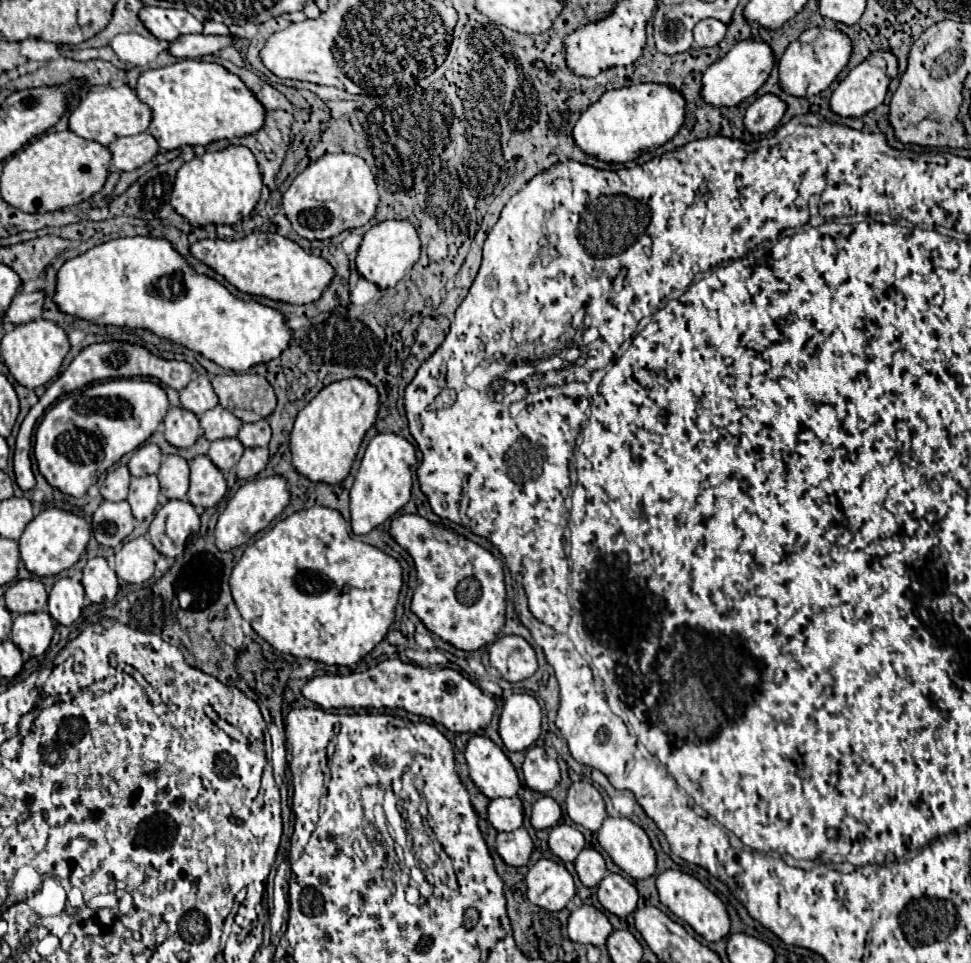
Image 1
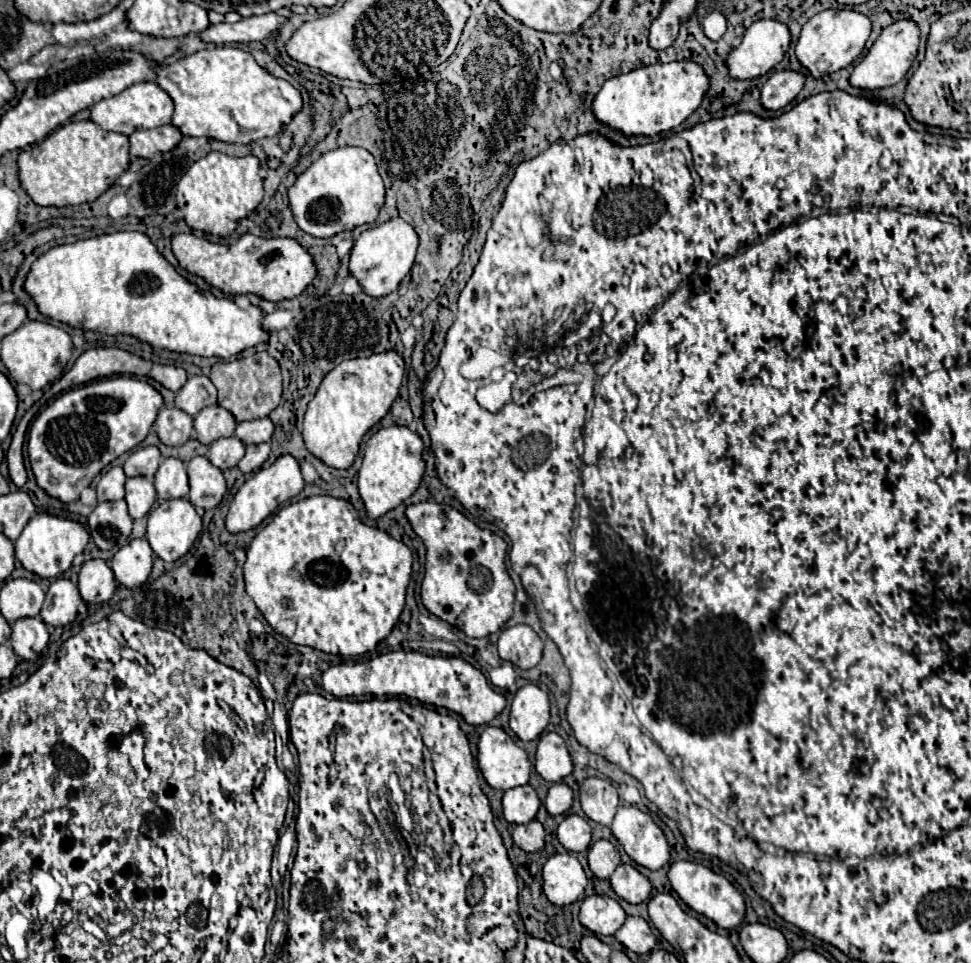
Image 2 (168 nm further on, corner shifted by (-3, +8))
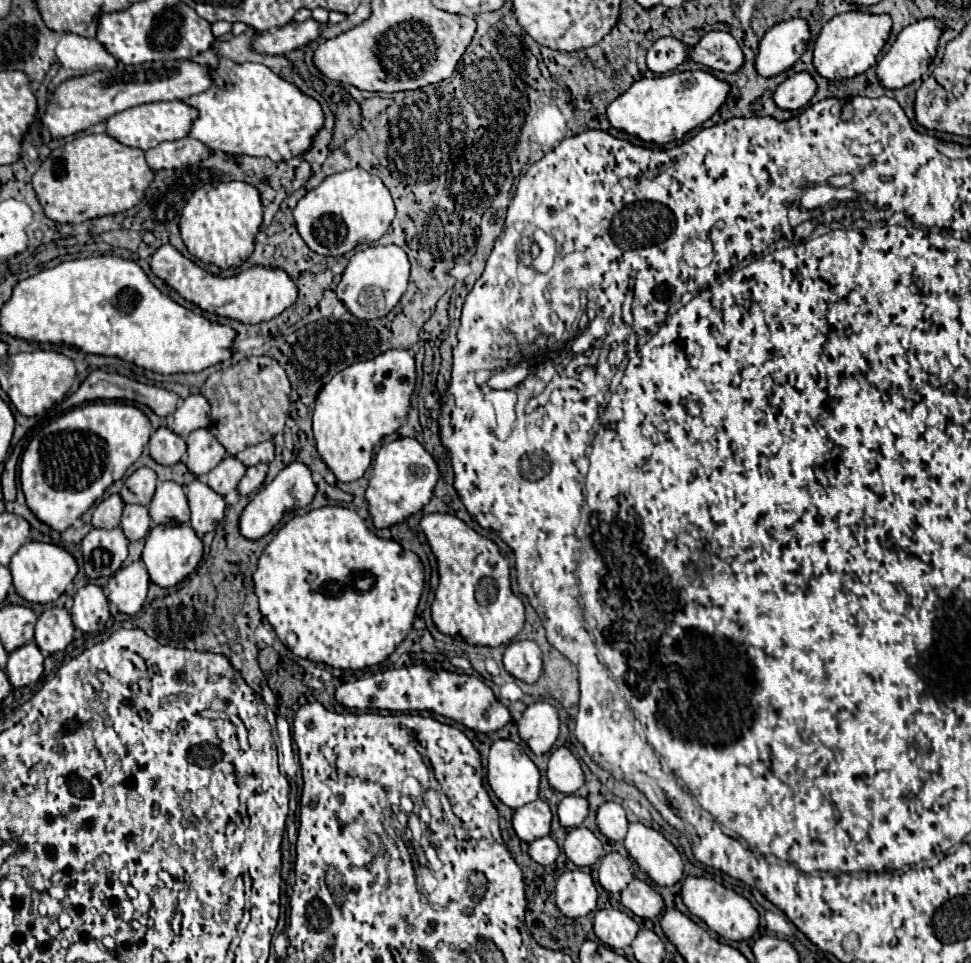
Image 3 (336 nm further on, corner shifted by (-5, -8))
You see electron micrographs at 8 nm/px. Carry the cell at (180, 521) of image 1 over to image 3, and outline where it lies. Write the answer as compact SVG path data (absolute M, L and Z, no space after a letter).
M165 524L155 526L147 534L141 560L145 562L153 584L157 584L159 588L171 588L197 568L201 556L203 556L203 542L197 538L197 534L189 524Z

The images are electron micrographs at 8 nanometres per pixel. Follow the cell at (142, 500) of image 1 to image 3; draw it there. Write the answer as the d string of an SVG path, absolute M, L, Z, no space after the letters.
M125 504L123 518L121 518L121 530L125 532L125 538L129 542L137 542L147 536L149 532L149 510L145 506L137 504Z

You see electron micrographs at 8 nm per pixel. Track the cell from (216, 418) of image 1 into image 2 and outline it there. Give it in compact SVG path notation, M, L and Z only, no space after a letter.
M217 404L203 408L195 416L195 432L197 432L195 438L203 444L211 444L217 438L233 436L235 428L237 428L235 416L231 416L231 412L227 412L225 408L219 408Z

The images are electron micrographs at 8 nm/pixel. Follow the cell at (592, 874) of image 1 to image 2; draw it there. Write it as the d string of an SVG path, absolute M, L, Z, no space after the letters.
M597 840L587 850L587 862L595 878L609 878L621 864L617 848L609 840Z

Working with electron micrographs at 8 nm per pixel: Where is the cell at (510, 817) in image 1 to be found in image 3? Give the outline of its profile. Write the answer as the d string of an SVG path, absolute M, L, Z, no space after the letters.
M535 800L515 810L513 828L523 842L531 844L551 832L551 818L553 814L549 804L545 800Z

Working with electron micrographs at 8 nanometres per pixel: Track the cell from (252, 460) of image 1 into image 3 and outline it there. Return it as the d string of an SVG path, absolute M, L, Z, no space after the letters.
M257 464L257 466L249 466L245 476L241 478L237 490L239 494L243 496L249 496L253 492L257 492L261 486L263 486L263 480L265 480L265 474L267 474L267 464Z

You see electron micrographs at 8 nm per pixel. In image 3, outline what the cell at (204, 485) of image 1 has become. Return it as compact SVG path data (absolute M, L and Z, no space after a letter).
M197 478L185 486L185 492L191 508L189 524L197 532L197 536L203 538L207 532L213 532L221 522L225 512L225 500Z

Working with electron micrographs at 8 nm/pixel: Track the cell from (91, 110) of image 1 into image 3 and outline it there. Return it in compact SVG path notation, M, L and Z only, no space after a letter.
M173 100L173 102L151 102L151 104L141 104L129 110L123 110L107 120L107 134L113 136L115 140L123 142L125 146L131 148L141 148L149 150L159 146L161 142L167 140L179 140L185 138L191 130L193 120L199 116L197 108L185 104L183 100Z

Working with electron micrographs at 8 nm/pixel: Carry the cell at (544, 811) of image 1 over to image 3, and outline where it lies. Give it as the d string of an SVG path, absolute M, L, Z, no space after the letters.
M571 794L571 796L565 796L559 804L559 820L561 820L561 826L565 828L577 828L583 824L585 816L589 812L589 802L587 798L583 796L577 796L577 794Z

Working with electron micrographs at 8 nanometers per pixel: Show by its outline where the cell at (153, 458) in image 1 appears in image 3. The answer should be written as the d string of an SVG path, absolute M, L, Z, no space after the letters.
M139 468L125 480L119 496L125 504L147 506L155 494L155 482L157 474L151 468Z

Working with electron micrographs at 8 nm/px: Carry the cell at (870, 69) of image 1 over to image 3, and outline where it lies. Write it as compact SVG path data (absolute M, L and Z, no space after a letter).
M933 18L917 20L915 24L909 24L907 28L903 28L903 32L893 42L891 50L877 64L879 82L885 88L895 90L895 88L903 88L903 86L919 80L927 72L927 66L933 60L933 54L937 54L939 38L943 32L945 32L945 24L941 24L941 20L933 20Z

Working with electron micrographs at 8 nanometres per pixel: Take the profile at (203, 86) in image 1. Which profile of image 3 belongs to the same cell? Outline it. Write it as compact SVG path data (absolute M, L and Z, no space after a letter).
M245 62L245 64L235 64L233 68L219 66L213 72L211 88L191 96L185 102L199 110L199 118L193 122L193 128L189 134L191 138L201 140L213 152L221 150L229 154L267 156L273 162L285 162L285 160L291 160L293 156L303 156L305 152L309 152L313 138L317 136L317 132L323 128L323 122L325 122L323 108L315 98L303 94L295 84L283 80L265 64Z

